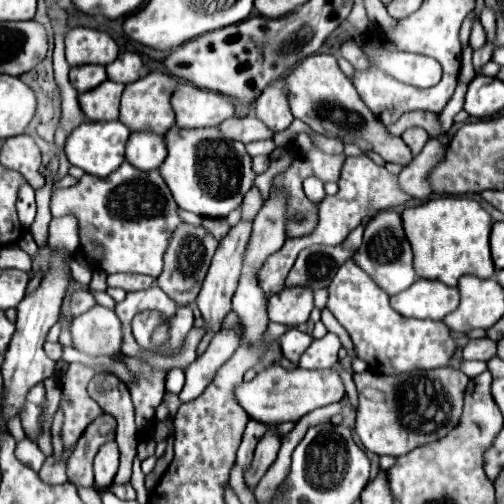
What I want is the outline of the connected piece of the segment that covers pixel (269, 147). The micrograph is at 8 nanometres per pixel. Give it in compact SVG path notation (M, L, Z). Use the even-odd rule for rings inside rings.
M270 138L270 140L258 140L258 142L250 142L250 144L246 144L246 150L248 152L252 152L252 156L260 156L260 154L266 154L266 156L270 156L272 152L274 152L274 140Z

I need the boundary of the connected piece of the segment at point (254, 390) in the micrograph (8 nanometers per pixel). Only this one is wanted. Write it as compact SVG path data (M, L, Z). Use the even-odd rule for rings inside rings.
M278 364L258 372L254 380L238 384L234 388L234 396L250 418L260 420L262 424L282 424L290 420L296 422L314 408L340 402L344 396L344 384L334 370L284 370Z

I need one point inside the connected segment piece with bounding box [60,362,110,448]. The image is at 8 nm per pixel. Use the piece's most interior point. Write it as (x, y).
(79, 409)

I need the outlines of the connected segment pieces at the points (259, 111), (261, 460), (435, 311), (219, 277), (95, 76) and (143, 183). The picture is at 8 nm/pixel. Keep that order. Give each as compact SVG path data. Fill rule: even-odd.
M272 82L256 98L254 116L260 122L264 122L268 128L272 128L274 134L286 130L292 124L294 116L292 116L290 108L288 108L288 100L286 100L286 92L282 88L282 82Z
M268 426L268 432L260 438L258 446L256 446L256 454L254 454L254 462L248 468L248 472L244 474L246 486L250 490L254 490L254 486L258 484L258 480L264 476L264 472L270 468L270 464L276 460L278 450L280 450L280 434L276 426Z
M416 280L408 290L390 298L396 312L420 320L444 320L460 304L458 288L450 288L438 280Z
M250 222L236 224L234 228L230 228L228 236L220 242L220 246L218 246L218 250L214 254L214 260L212 260L208 276L206 276L206 280L202 284L200 296L196 298L196 304L198 304L200 312L202 312L204 322L206 322L204 324L206 332L218 332L222 328L222 320L232 310L232 296L234 296L234 290L236 290L236 284L238 284L238 276L240 276L240 268L242 268L242 254L244 254L244 248L248 244L250 230L252 230Z
M86 64L86 66L70 68L70 84L72 84L78 92L88 92L88 90L100 86L104 80L106 80L106 70L104 70L104 66Z
M124 162L116 172L106 178L84 174L72 188L56 188L50 202L52 216L74 214L80 222L80 246L96 258L96 266L114 272L148 274L158 278L164 268L164 250L168 238L182 224L178 206L164 184L158 170L142 172ZM94 244L102 246L104 256Z

